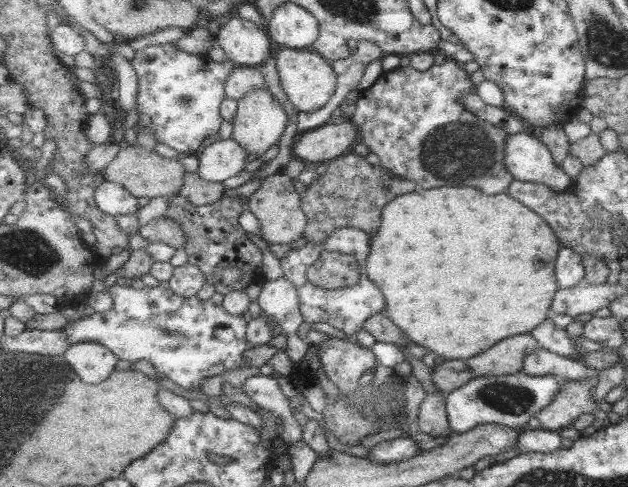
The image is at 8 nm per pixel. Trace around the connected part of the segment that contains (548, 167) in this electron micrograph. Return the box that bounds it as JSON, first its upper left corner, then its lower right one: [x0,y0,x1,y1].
[506,134,573,192]

